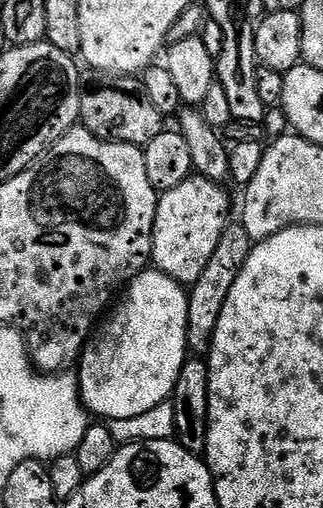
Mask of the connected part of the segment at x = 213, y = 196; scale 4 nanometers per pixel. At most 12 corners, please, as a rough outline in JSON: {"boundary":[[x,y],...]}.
{"boundary":[[219,181],[159,195],[152,264],[183,286],[231,219]]}

